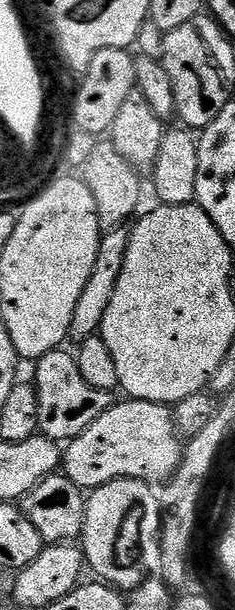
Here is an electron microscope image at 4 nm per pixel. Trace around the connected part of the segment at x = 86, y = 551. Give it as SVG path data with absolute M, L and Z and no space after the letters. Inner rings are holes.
M121 479L105 483L100 489L90 490L87 497L87 510L83 524L81 548L86 564L96 573L100 582L106 583L120 591L137 588L148 579L151 568L160 564L159 539L161 536L161 510L159 497L150 484L145 481Z

